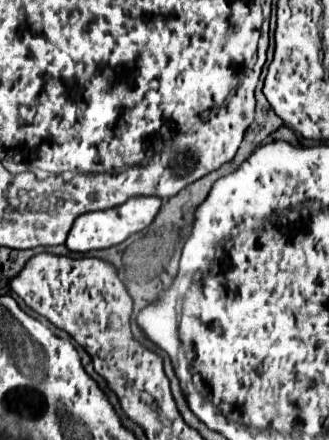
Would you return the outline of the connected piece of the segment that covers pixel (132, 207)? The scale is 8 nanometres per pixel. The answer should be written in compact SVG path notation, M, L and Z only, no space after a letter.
M141 197L141 199L129 199L121 207L115 207L113 211L85 213L73 223L65 245L67 245L69 251L75 251L75 253L87 253L87 251L93 251L93 249L107 249L107 247L119 245L127 237L131 237L133 233L143 231L155 219L159 207L161 207L161 199L157 199L157 197Z

